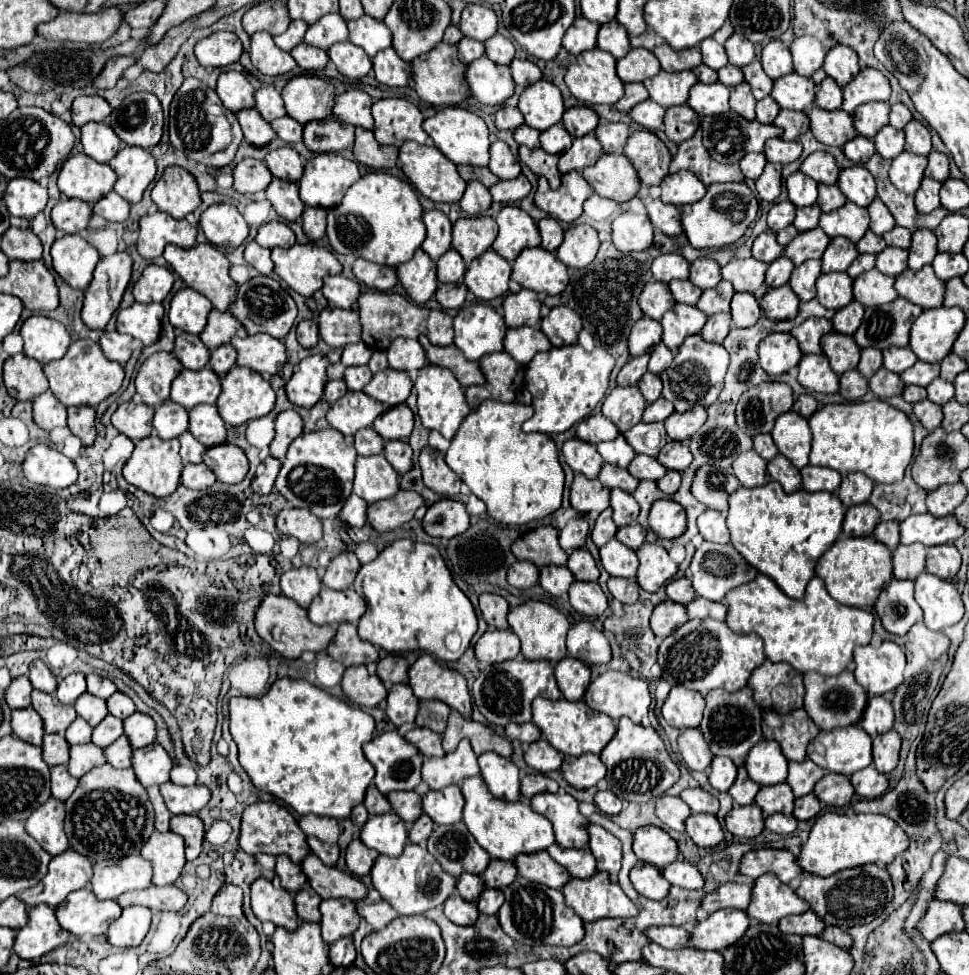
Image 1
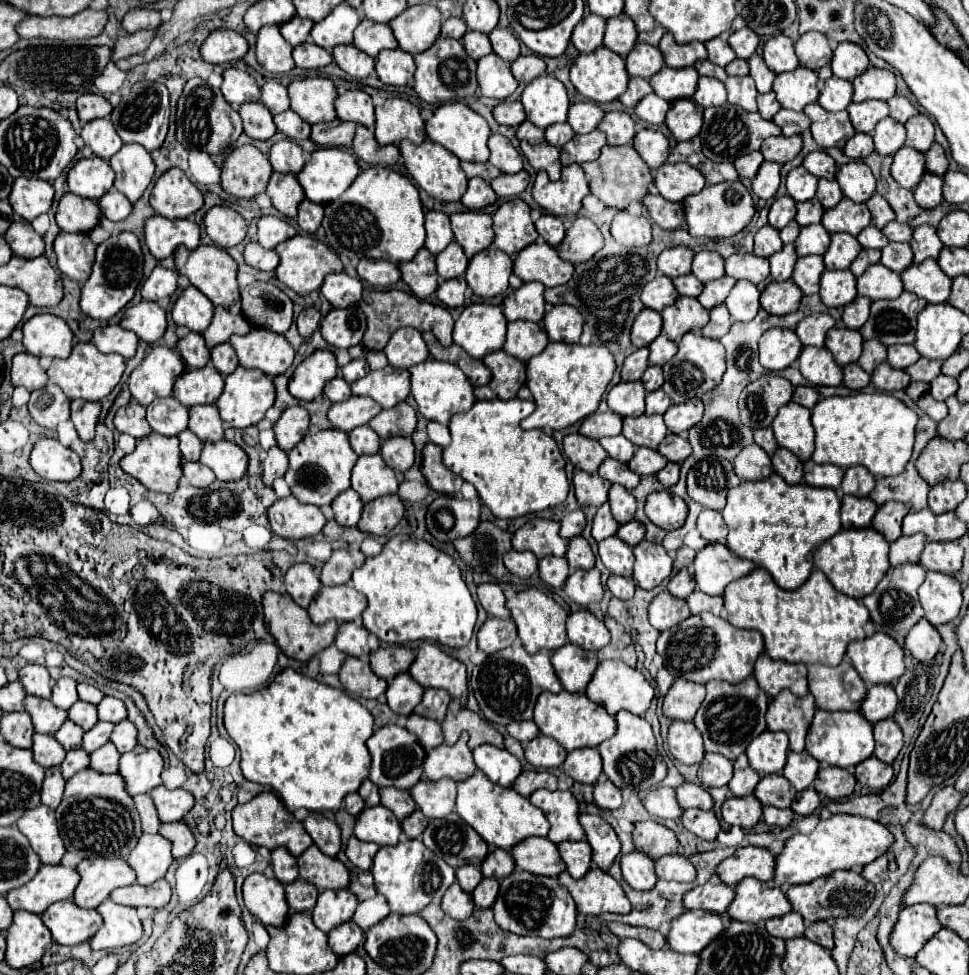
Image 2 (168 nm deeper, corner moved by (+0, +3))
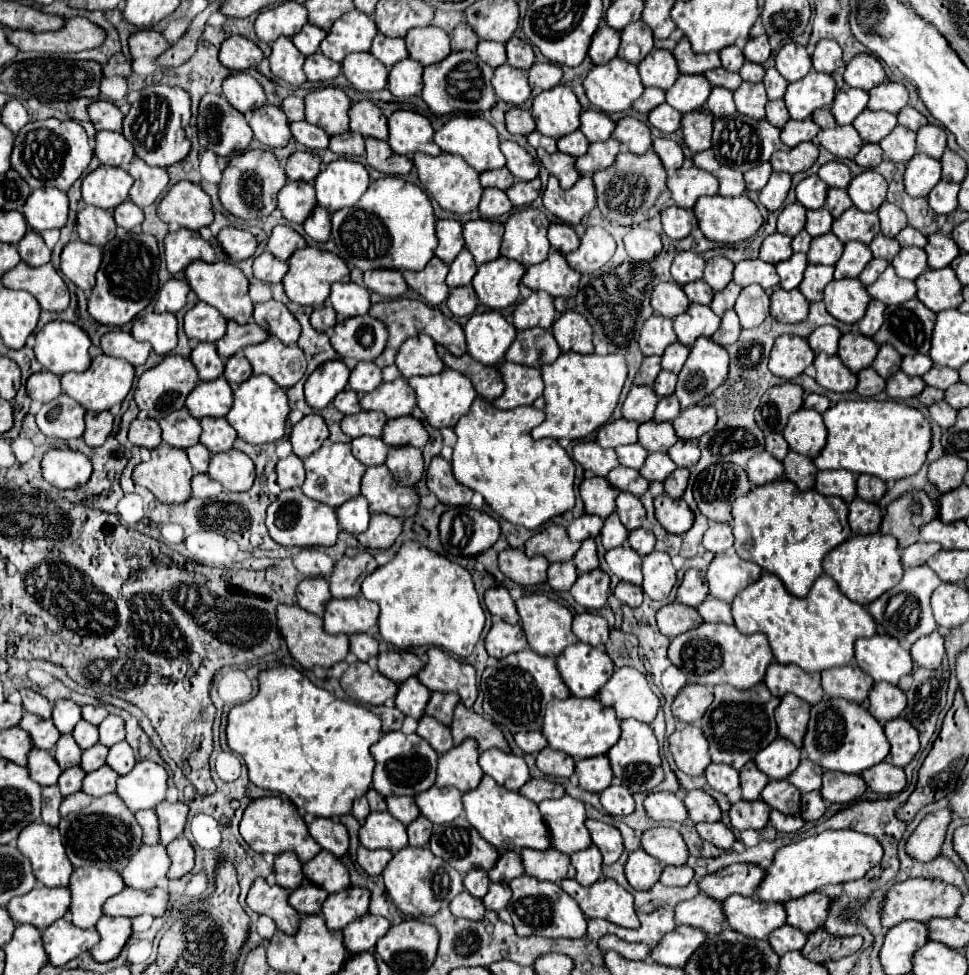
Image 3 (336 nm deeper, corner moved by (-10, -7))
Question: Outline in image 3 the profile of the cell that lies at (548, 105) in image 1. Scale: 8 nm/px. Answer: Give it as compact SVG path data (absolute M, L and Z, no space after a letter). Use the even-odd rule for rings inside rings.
M554 86L534 98L530 112L536 120L536 130L558 140L578 130L580 110L580 102L568 86Z

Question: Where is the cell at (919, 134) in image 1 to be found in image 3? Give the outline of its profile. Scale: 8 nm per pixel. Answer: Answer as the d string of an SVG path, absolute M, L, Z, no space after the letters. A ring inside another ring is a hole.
M926 124L918 130L918 138L916 138L916 150L924 152L932 158L940 158L946 150L946 132L940 126L934 124Z

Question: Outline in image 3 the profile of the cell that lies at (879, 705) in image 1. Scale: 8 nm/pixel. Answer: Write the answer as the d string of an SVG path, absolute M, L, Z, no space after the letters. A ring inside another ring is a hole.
M874 682L868 696L868 712L876 720L880 720L880 724L898 718L904 712L904 708L906 708L906 694L898 686Z

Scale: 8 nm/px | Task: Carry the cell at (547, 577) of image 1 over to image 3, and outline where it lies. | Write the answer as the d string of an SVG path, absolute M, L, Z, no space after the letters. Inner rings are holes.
M572 560L570 562L554 562L548 568L548 584L554 590L570 590L576 576L578 576L578 570Z

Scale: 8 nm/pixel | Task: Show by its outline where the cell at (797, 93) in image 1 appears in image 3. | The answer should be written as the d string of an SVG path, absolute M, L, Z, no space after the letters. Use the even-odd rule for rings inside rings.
M808 72L798 82L788 84L784 102L790 112L790 118L804 120L810 118L818 108L830 108L836 92L836 82L830 74L822 72Z

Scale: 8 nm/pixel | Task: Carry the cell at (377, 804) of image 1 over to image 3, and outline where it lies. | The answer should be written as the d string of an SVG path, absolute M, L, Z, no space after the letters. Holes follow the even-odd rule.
M370 788L370 790L366 792L366 798L368 798L372 810L378 810L378 812L386 810L386 798L384 798L382 794L378 794L374 788Z

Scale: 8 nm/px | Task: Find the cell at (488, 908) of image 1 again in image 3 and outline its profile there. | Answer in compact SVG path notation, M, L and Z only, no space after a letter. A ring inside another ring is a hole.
M490 884L490 890L482 900L484 900L486 908L498 912L498 910L506 908L510 898L512 898L512 890L508 884Z

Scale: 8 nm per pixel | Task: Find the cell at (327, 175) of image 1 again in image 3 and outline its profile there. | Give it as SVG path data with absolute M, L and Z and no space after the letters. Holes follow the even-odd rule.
M334 160L314 180L318 204L328 212L354 206L366 192L368 180L368 170L360 162Z

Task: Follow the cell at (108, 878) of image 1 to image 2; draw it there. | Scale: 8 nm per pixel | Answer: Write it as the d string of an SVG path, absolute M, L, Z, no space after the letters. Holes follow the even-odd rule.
M122 858L82 860L78 872L82 880L74 892L74 900L84 908L98 908L112 890L136 882L136 870L132 870L132 866Z

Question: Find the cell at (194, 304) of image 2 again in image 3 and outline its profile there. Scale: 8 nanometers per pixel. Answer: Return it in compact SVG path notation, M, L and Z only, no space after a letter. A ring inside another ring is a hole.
M198 302L184 316L184 332L188 338L198 342L218 342L226 334L226 318L216 312L216 308Z

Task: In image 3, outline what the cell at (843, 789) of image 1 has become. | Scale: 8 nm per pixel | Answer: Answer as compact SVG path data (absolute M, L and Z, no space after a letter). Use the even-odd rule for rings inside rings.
M824 772L822 798L836 804L846 804L858 800L866 792L866 782L860 774L844 774L844 772Z

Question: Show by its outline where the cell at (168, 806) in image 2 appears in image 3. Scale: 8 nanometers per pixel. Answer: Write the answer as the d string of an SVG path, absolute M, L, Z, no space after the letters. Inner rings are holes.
M160 802L156 804L156 816L160 822L160 842L164 846L170 844L170 840L176 840L186 824L186 816L188 816L188 806L184 802Z

